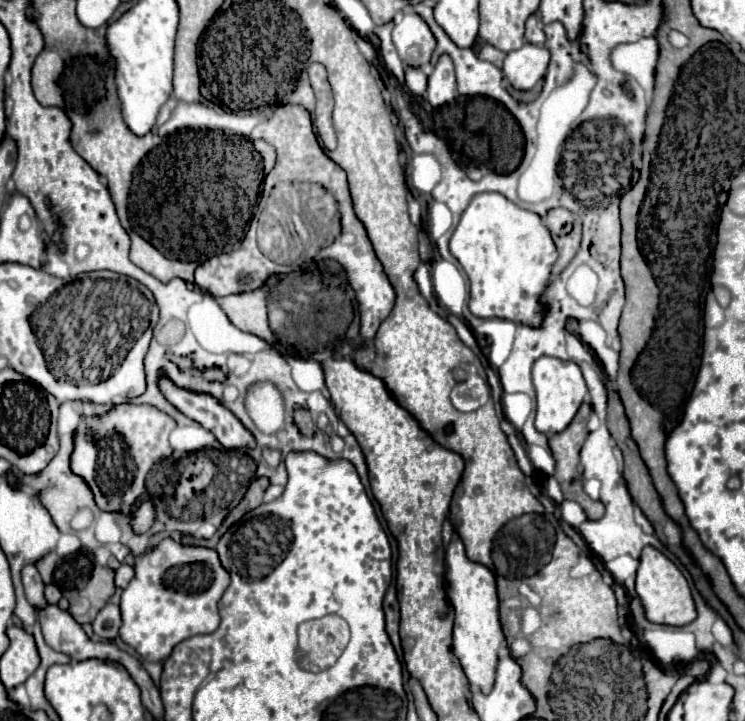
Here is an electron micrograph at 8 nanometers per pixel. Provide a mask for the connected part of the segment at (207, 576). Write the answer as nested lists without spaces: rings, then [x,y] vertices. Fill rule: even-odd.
[[[164,538],[156,548],[142,554],[134,562],[134,578],[124,588],[120,596],[120,612],[122,612],[122,628],[120,638],[128,646],[132,646],[144,660],[150,662],[164,662],[170,656],[172,648],[182,640],[196,636],[196,634],[210,634],[218,628],[218,600],[222,598],[224,590],[230,584],[230,574],[222,568],[218,552],[212,548],[202,546],[184,546],[174,542],[172,538]]]

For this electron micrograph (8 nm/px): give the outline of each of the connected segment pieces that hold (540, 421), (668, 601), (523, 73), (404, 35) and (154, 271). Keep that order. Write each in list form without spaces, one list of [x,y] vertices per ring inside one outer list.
[[[542,356],[534,362],[532,382],[536,388],[536,430],[544,434],[562,432],[574,418],[578,406],[586,396],[586,382],[576,362],[566,362],[552,356]]]
[[[646,546],[642,550],[638,578],[636,578],[636,592],[644,604],[646,618],[650,622],[668,624],[668,626],[686,626],[696,618],[694,600],[684,574],[676,568],[676,564],[670,558],[666,558],[660,550],[652,546]]]
[[[524,42],[520,50],[506,54],[502,72],[516,90],[532,90],[544,78],[550,62],[550,52],[544,46]]]
[[[404,14],[402,20],[394,26],[392,40],[402,62],[414,68],[428,64],[436,48],[434,34],[418,14]]]
[[[132,230],[128,232],[132,238],[132,248],[130,248],[130,260],[146,270],[148,274],[156,276],[162,282],[172,280],[174,276],[192,282],[194,280],[194,262],[180,262],[180,260],[166,260],[150,242],[142,240],[138,234]]]

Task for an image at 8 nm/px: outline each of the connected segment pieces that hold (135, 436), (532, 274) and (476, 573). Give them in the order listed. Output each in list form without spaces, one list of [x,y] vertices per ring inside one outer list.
[[[118,404],[104,416],[88,416],[80,420],[74,434],[74,452],[72,452],[72,472],[82,476],[94,492],[96,504],[102,510],[112,512],[130,512],[134,510],[134,530],[146,532],[154,522],[154,506],[150,500],[144,500],[140,508],[134,508],[134,500],[144,492],[144,478],[150,468],[170,456],[168,434],[176,428],[176,422],[160,412],[154,406],[136,406],[136,404]]]
[[[476,194],[450,238],[450,252],[468,274],[468,306],[474,316],[496,316],[528,326],[540,326],[544,308],[538,296],[548,284],[558,252],[538,214],[516,206],[502,194]]]
[[[458,536],[450,542],[445,550],[447,566],[448,600],[454,606],[454,654],[458,656],[462,670],[472,686],[480,692],[490,692],[494,686],[498,650],[504,642],[504,634],[498,618],[498,596],[494,574],[472,560],[468,560],[464,552],[464,544]]]

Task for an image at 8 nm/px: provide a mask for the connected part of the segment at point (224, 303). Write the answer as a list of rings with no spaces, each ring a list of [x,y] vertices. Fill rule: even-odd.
[[[258,288],[252,292],[217,297],[216,301],[236,328],[274,342],[274,334],[268,326],[268,294],[268,288]]]

